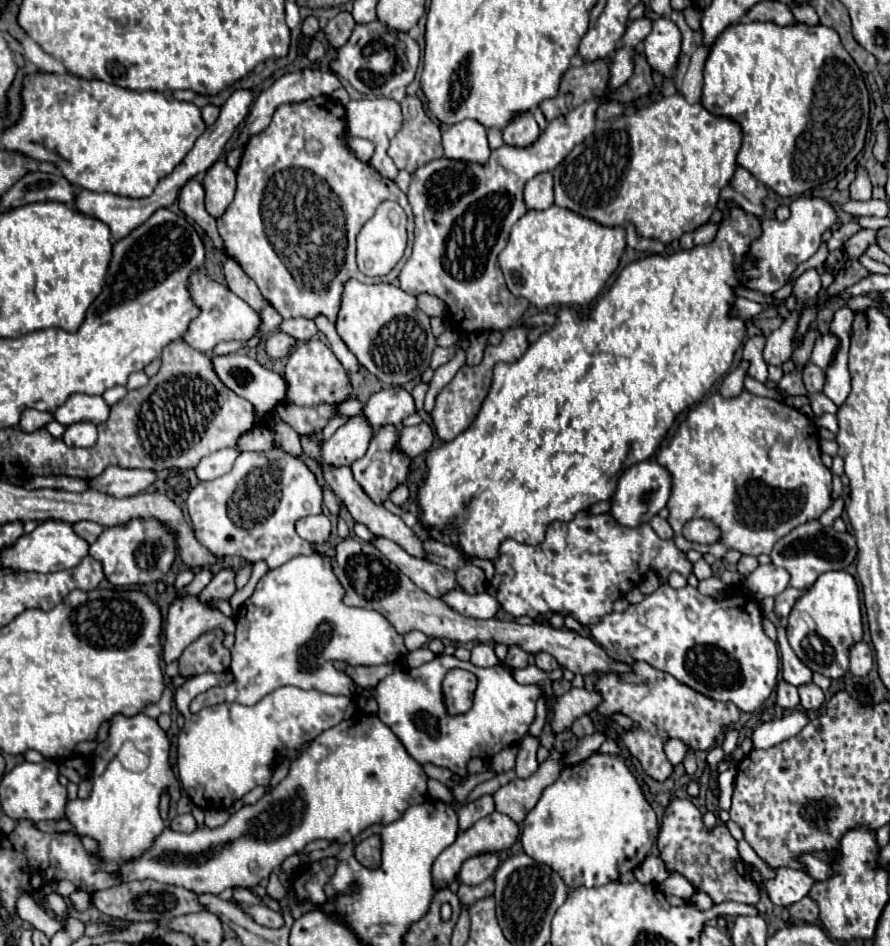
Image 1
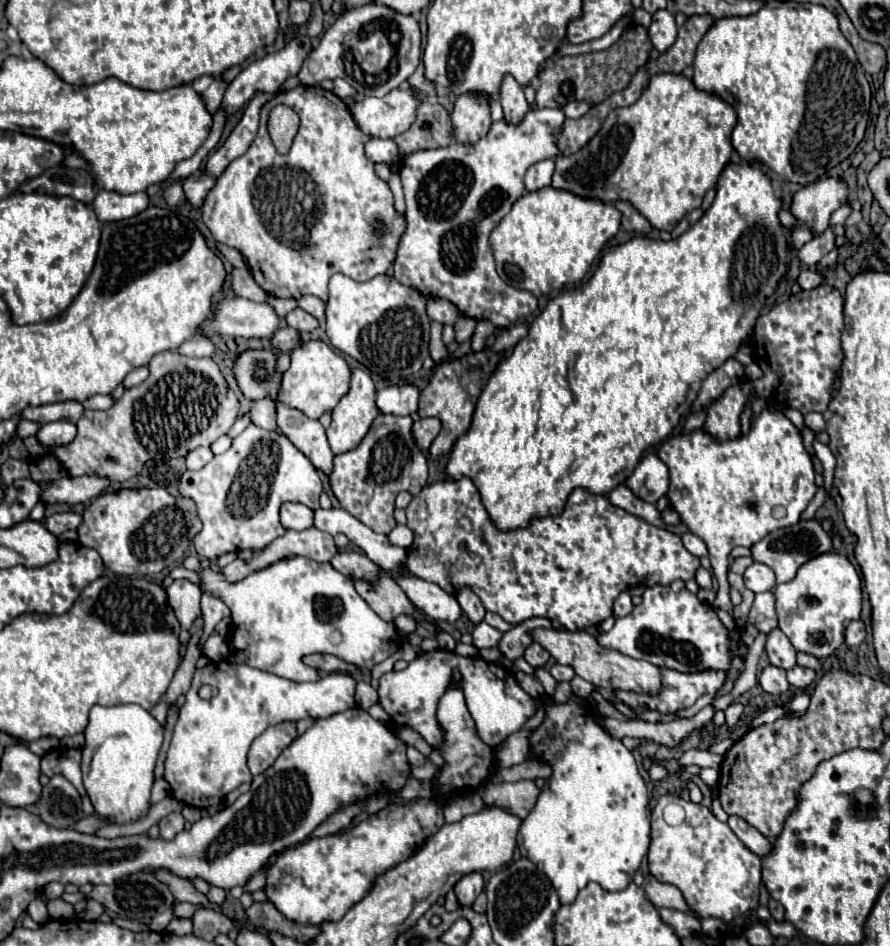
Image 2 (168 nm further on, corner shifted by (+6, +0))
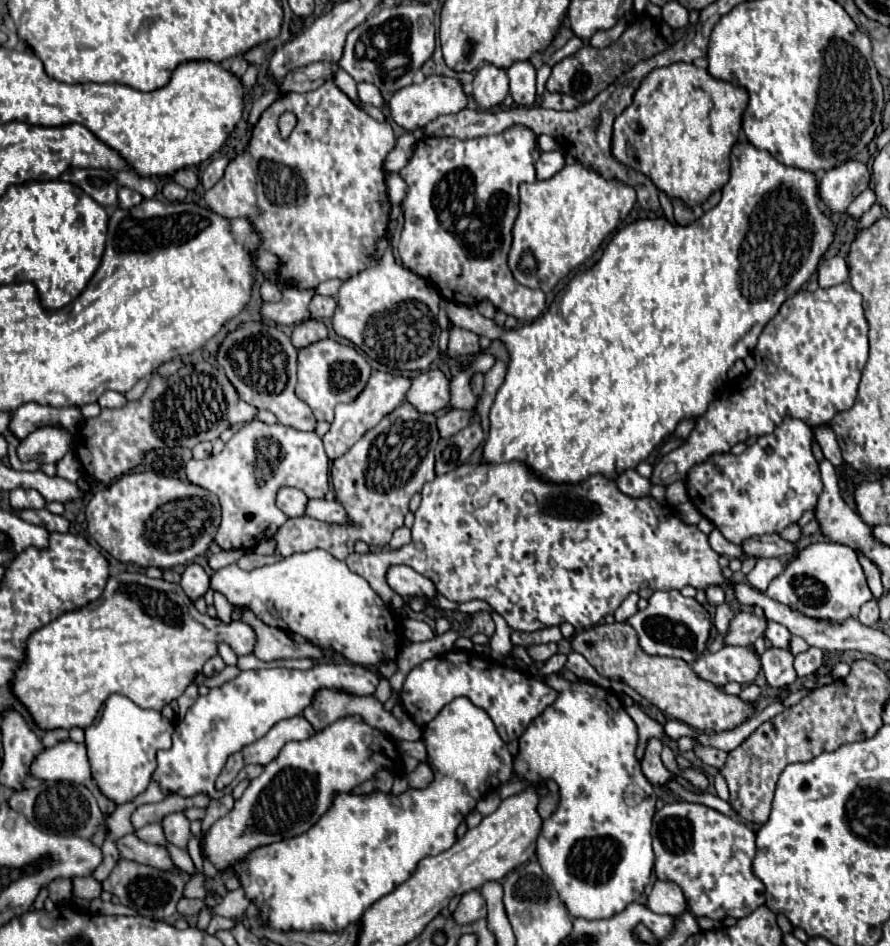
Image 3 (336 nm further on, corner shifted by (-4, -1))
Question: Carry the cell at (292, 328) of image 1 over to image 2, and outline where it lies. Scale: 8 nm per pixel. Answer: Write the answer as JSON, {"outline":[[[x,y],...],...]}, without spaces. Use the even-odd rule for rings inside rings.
{"outline":[[[293,309],[287,317],[285,317],[285,321],[287,321],[287,325],[289,327],[293,327],[293,329],[297,329],[297,331],[301,331],[301,333],[309,333],[309,331],[313,331],[315,327],[319,327],[319,319],[317,317],[313,317],[313,315],[309,315],[307,311],[303,311],[303,309]]]}

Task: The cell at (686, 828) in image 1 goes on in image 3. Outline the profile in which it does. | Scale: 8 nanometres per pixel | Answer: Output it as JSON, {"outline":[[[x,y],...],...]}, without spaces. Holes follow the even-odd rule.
{"outline":[[[671,802],[655,812],[653,818],[653,852],[655,874],[659,880],[671,880],[683,888],[689,910],[699,918],[725,920],[727,916],[745,918],[757,906],[765,904],[763,882],[751,872],[751,860],[755,860],[755,832],[743,824],[743,820],[729,818],[709,806],[693,802]]]}

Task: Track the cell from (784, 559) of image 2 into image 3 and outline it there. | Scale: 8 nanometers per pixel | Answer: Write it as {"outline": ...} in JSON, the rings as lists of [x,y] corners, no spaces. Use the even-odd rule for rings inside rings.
{"outline":[[[763,534],[763,536],[753,536],[745,540],[743,552],[745,556],[753,556],[753,558],[783,558],[787,562],[795,558],[795,552],[799,552],[799,546],[797,542],[789,542],[779,534]]]}

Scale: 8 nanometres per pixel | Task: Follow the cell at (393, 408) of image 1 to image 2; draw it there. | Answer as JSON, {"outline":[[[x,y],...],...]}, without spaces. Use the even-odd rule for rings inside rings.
{"outline":[[[389,385],[377,393],[377,407],[381,413],[411,415],[419,409],[419,395],[417,385]]]}

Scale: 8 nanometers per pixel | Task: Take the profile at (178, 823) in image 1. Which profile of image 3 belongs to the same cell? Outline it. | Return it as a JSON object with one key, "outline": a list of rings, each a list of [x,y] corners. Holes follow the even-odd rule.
{"outline":[[[183,812],[167,814],[163,818],[163,830],[165,830],[165,838],[169,844],[187,848],[187,840],[189,840],[191,832],[189,832],[189,820],[185,818]]]}

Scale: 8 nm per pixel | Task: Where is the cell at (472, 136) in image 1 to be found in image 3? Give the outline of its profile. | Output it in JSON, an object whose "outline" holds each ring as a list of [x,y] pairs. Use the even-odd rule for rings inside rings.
{"outline":[[[483,64],[475,72],[473,80],[473,98],[479,108],[483,110],[499,110],[505,96],[509,94],[509,80],[507,72],[495,68],[491,64]]]}

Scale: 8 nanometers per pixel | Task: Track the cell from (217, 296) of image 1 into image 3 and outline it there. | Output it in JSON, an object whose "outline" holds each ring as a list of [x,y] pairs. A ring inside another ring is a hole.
{"outline":[[[285,288],[281,302],[275,304],[261,304],[261,318],[271,320],[275,324],[283,324],[283,326],[291,326],[291,324],[299,324],[303,320],[309,318],[309,310],[307,304],[313,298],[313,290],[301,290],[301,288]]]}

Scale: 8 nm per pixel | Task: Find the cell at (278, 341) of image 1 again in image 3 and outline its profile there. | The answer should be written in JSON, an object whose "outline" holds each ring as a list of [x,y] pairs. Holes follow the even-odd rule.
{"outline":[[[305,320],[305,322],[297,324],[291,334],[291,342],[297,350],[303,350],[309,344],[319,342],[323,338],[327,338],[327,328],[321,320]]]}

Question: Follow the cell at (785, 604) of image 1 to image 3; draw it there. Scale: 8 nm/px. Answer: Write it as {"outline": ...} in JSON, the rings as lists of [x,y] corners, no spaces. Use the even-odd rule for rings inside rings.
{"outline":[[[739,612],[731,620],[731,628],[729,628],[725,642],[735,644],[735,646],[751,646],[759,636],[765,634],[765,630],[767,630],[765,616],[757,616],[751,612]]]}

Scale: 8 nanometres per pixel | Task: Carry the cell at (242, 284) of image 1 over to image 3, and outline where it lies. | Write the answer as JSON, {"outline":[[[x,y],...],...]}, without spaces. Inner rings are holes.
{"outline":[[[265,280],[261,284],[261,290],[259,292],[261,292],[263,302],[279,302],[281,300],[281,290],[271,280]]]}

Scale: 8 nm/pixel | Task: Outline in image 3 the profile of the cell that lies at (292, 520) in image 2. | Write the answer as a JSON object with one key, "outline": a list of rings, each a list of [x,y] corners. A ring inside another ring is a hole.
{"outline":[[[281,488],[277,494],[277,506],[287,518],[305,516],[303,508],[307,508],[307,496],[297,488]]]}

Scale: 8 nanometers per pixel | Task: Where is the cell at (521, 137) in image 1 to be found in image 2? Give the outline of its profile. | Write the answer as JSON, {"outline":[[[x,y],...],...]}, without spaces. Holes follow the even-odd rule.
{"outline":[[[505,75],[501,81],[499,101],[505,111],[505,121],[509,121],[509,123],[521,121],[523,115],[529,111],[529,103],[523,95],[523,87],[511,75]]]}

